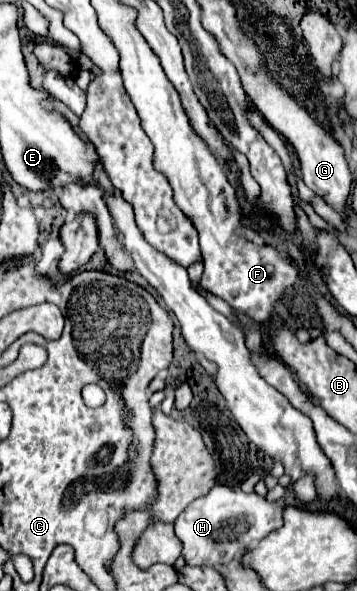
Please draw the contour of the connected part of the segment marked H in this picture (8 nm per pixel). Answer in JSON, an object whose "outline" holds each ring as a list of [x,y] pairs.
{"outline":[[[215,486],[209,494],[193,500],[175,520],[175,534],[183,542],[183,558],[191,566],[217,566],[233,560],[243,548],[253,548],[269,532],[283,524],[285,496],[269,502],[257,492],[243,492],[239,488]]]}

